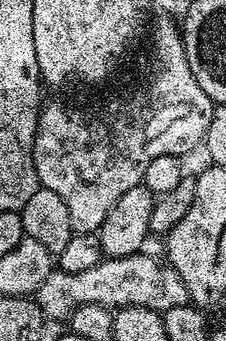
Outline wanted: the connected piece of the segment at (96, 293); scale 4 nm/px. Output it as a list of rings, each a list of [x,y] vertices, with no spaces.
[[[149,252],[133,253],[127,257],[107,257],[96,263],[96,267],[88,267],[88,271],[76,271],[75,273],[65,273],[63,269],[55,268],[54,272],[40,283],[36,300],[42,308],[43,318],[54,321],[65,322],[81,305],[99,305],[111,311],[117,311],[129,305],[147,305],[150,309],[165,311],[177,305],[191,304],[188,295],[188,287],[184,287],[184,279],[176,275],[176,271],[165,260],[157,261],[154,257],[149,257]]]

